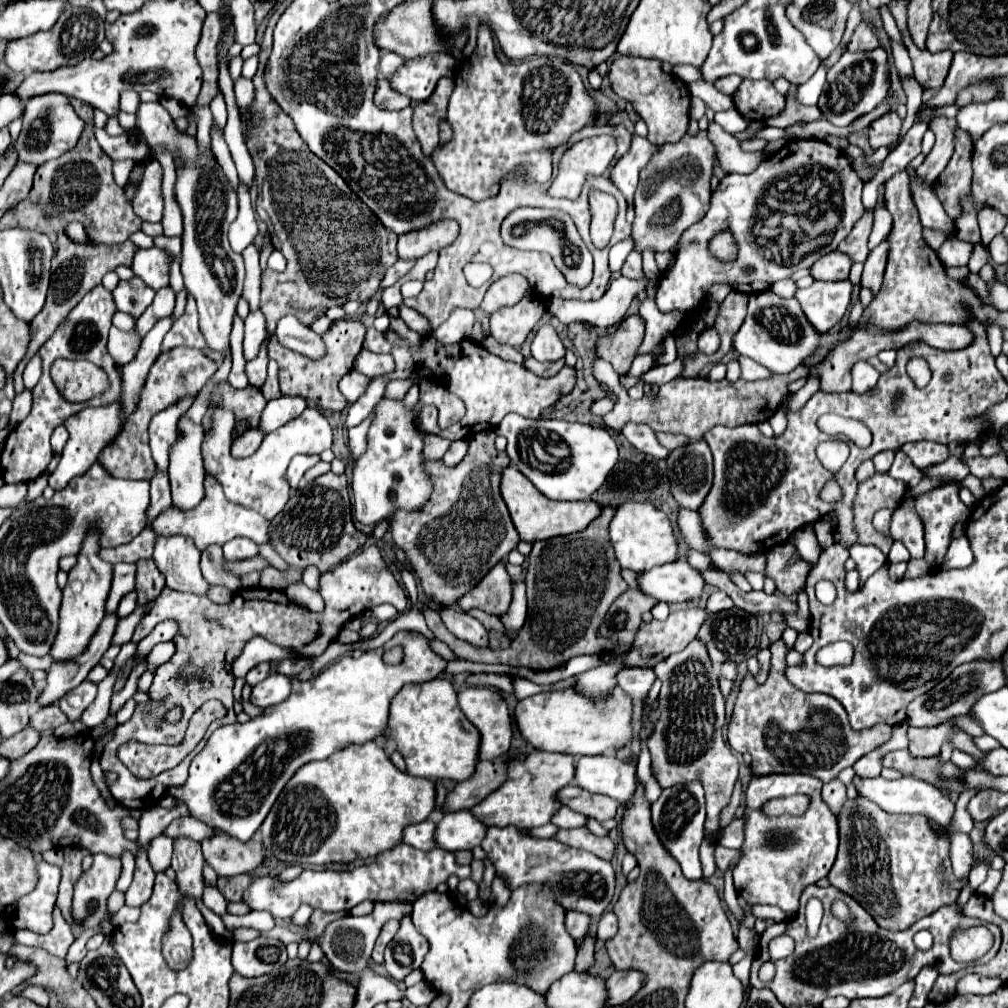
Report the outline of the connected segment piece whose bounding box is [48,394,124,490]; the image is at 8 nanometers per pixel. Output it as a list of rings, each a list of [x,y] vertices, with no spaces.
[[[122,394],[118,396],[116,402],[112,402],[110,406],[100,406],[100,408],[86,408],[74,416],[70,416],[64,426],[70,432],[70,438],[62,450],[62,458],[58,468],[50,474],[50,486],[54,490],[62,490],[72,478],[86,474],[86,470],[90,470],[90,466],[96,462],[98,454],[116,438],[116,434],[120,432],[124,420],[122,420]]]

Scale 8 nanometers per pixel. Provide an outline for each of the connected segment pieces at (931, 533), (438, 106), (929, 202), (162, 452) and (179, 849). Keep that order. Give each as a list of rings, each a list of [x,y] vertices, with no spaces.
[[[966,476],[958,484],[946,484],[942,488],[936,488],[936,490],[932,490],[932,492],[916,498],[916,510],[918,510],[918,514],[920,514],[922,522],[924,522],[924,530],[926,530],[926,556],[924,556],[924,560],[930,566],[940,566],[942,564],[944,554],[946,554],[946,550],[950,546],[950,532],[952,532],[954,524],[960,522],[960,520],[968,520],[968,516],[972,514],[970,508],[958,496],[960,488],[968,488],[972,494],[982,494],[984,496],[984,488],[982,488],[980,478]]]
[[[440,78],[434,94],[428,98],[428,102],[420,102],[414,106],[412,114],[412,126],[416,132],[416,138],[422,146],[422,152],[430,158],[432,152],[438,146],[438,122],[444,120],[448,98],[452,94],[454,80],[452,78]]]
[[[906,168],[906,170],[910,172],[910,188],[914,194],[912,198],[920,212],[922,226],[930,228],[930,230],[942,230],[944,234],[948,234],[948,238],[954,238],[954,222],[944,212],[944,206],[938,200],[938,196],[934,194],[934,190],[928,184],[924,184],[920,178],[914,176],[912,168]]]
[[[198,394],[180,398],[180,402],[174,402],[172,406],[164,408],[150,422],[150,448],[152,448],[152,458],[154,458],[156,466],[160,466],[162,470],[168,468],[168,452],[170,452],[170,446],[174,442],[176,422],[184,414],[184,410],[188,410],[192,406],[192,402],[196,400],[196,396]]]
[[[174,838],[172,868],[176,870],[180,890],[194,900],[202,898],[202,888],[204,888],[202,866],[204,866],[204,858],[200,850],[200,842],[190,838]]]

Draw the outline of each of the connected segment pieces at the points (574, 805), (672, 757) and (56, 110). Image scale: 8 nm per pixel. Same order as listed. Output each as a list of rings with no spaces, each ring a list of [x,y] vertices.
[[[568,784],[566,788],[558,790],[556,800],[560,804],[568,806],[574,812],[580,812],[580,814],[596,818],[598,822],[614,818],[616,808],[618,808],[618,802],[614,798],[602,796],[602,794],[590,794],[588,790],[582,790],[576,784]]]
[[[694,640],[682,652],[676,652],[654,666],[654,672],[662,682],[662,690],[658,696],[654,736],[648,740],[648,748],[652,754],[654,776],[658,778],[660,786],[670,788],[678,782],[702,782],[708,812],[704,834],[706,840],[718,842],[718,834],[722,830],[718,816],[730,804],[730,796],[738,778],[738,760],[722,738],[724,696],[720,692],[718,678],[688,678],[690,670],[696,674],[714,672],[702,640]]]
[[[40,94],[40,96],[30,98],[24,106],[22,122],[24,122],[24,128],[16,142],[16,150],[18,150],[20,160],[32,162],[36,166],[40,166],[48,160],[54,160],[54,158],[62,156],[64,152],[72,150],[78,144],[78,138],[82,136],[82,132],[86,128],[84,120],[76,116],[68,96],[64,96],[64,94]]]

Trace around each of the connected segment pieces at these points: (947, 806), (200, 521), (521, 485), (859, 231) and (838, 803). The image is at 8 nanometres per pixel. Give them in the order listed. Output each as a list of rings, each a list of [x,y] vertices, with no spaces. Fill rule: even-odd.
[[[870,778],[870,780],[854,780],[858,794],[870,798],[872,802],[876,802],[882,810],[886,812],[894,812],[894,814],[922,814],[942,826],[948,824],[948,814],[950,810],[954,810],[954,802],[950,802],[950,798],[940,792],[938,788],[916,780],[916,778],[898,778],[898,780],[884,780],[884,778]]]
[[[206,472],[204,478],[204,498],[198,504],[198,508],[194,510],[178,510],[176,506],[170,506],[170,510],[164,510],[158,518],[154,518],[152,522],[152,530],[162,534],[162,536],[170,536],[170,534],[184,534],[188,538],[194,540],[198,550],[206,550],[212,544],[226,544],[230,538],[250,538],[254,542],[268,542],[270,540],[270,520],[262,518],[258,512],[248,510],[236,502],[230,502],[218,480],[214,480],[212,474]]]
[[[512,464],[502,472],[500,494],[502,494],[502,498],[504,498],[504,502],[510,510],[512,522],[514,522],[520,538],[526,540],[526,542],[548,540],[548,538],[554,538],[554,536],[566,536],[566,534],[580,532],[600,514],[600,506],[592,500],[584,500],[584,502],[548,500],[542,492],[534,490],[534,484],[530,484],[528,478],[522,472],[518,472]]]
[[[864,212],[864,218],[860,218],[856,222],[850,236],[838,246],[838,250],[848,254],[852,262],[866,262],[866,258],[868,258],[866,244],[868,244],[868,236],[872,230],[872,220],[874,220],[874,212]]]
[[[834,778],[832,782],[824,784],[824,788],[822,788],[822,798],[824,798],[824,802],[832,808],[832,812],[838,814],[838,810],[842,808],[842,804],[844,804],[844,800],[846,800],[846,786],[844,786],[838,778]]]

